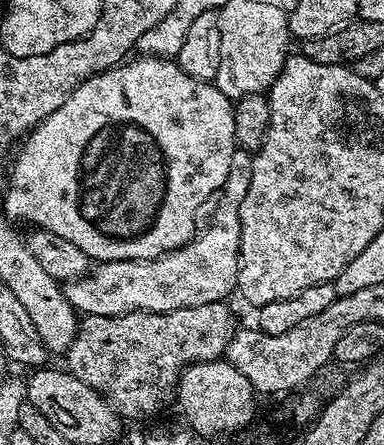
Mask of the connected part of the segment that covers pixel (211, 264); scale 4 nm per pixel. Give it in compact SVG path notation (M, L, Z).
M235 149L232 156L232 168L228 180L224 180L222 189L213 203L214 215L206 227L199 229L190 241L180 248L162 254L152 260L120 260L119 262L100 262L91 269L85 278L65 283L66 299L74 305L79 315L120 316L121 314L167 314L180 308L196 308L200 304L226 302L229 294L238 289L238 261L240 260L240 204L248 192L248 183L252 180L252 154L249 150Z

